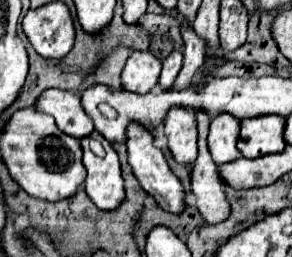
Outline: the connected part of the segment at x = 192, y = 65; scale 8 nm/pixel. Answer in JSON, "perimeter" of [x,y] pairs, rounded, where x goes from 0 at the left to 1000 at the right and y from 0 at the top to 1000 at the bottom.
{"perimeter":[[[623,93],[623,148],[630,148],[630,249],[610,304],[596,311],[589,350],[651,342],[664,288],[699,241],[699,156],[678,148],[671,125],[637,93]]]}

